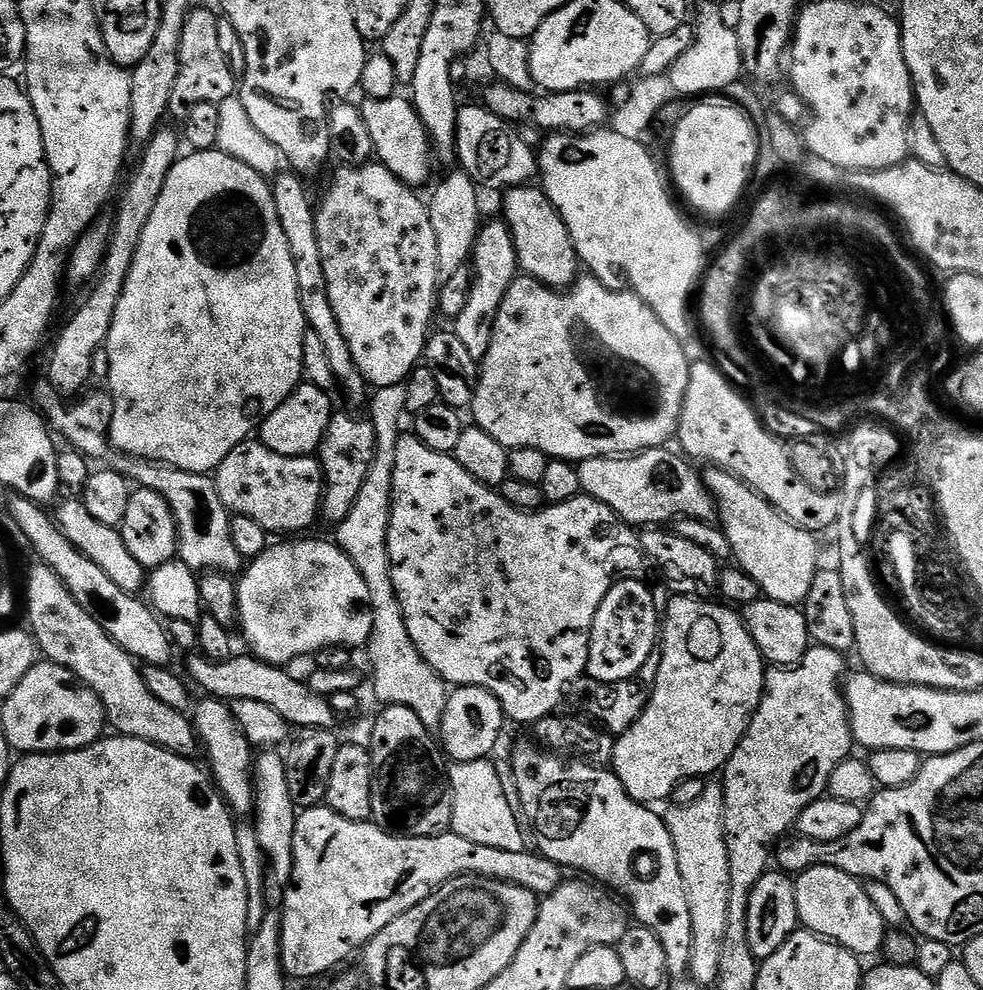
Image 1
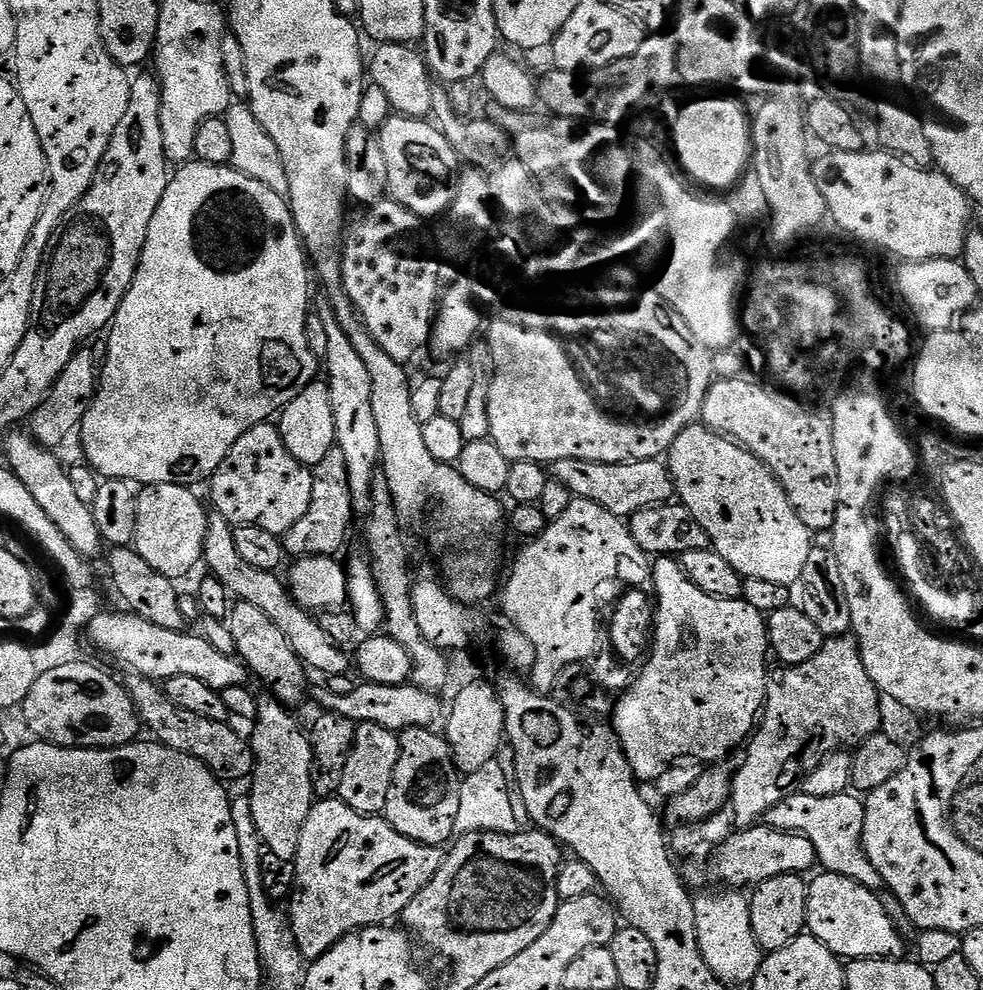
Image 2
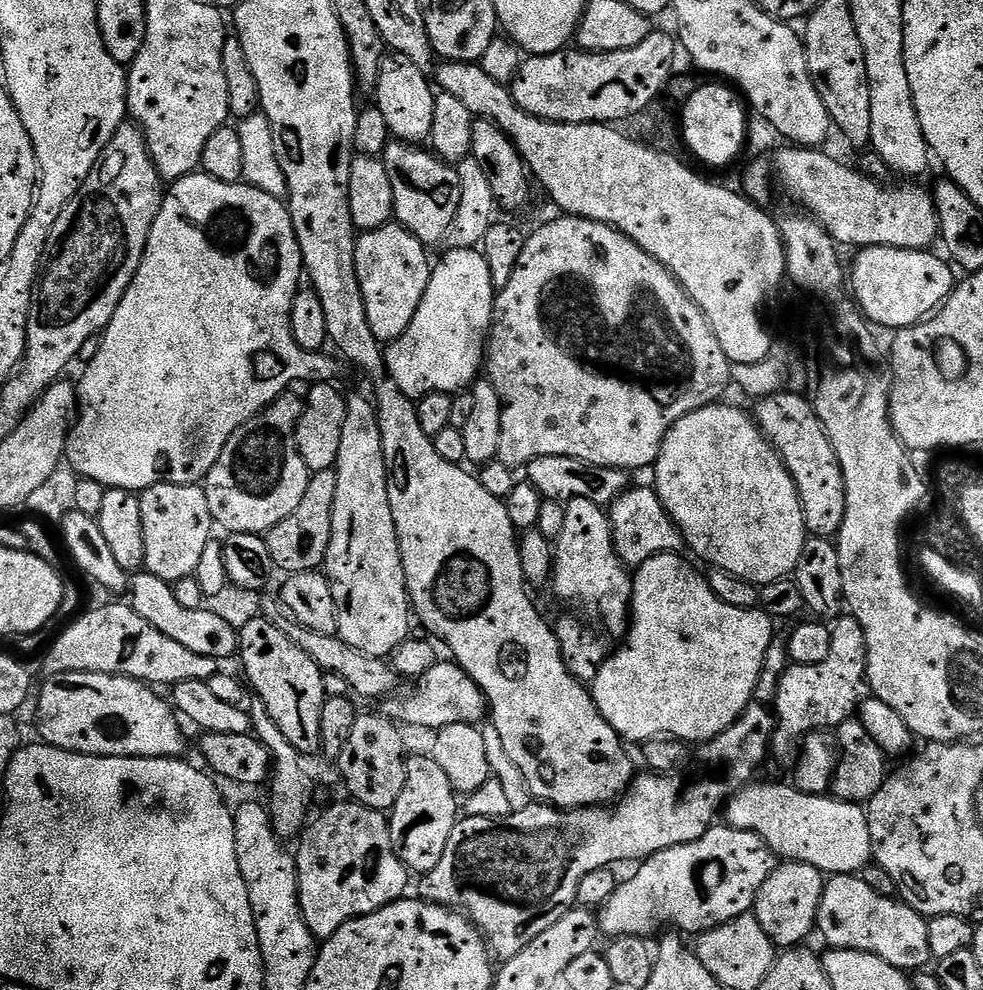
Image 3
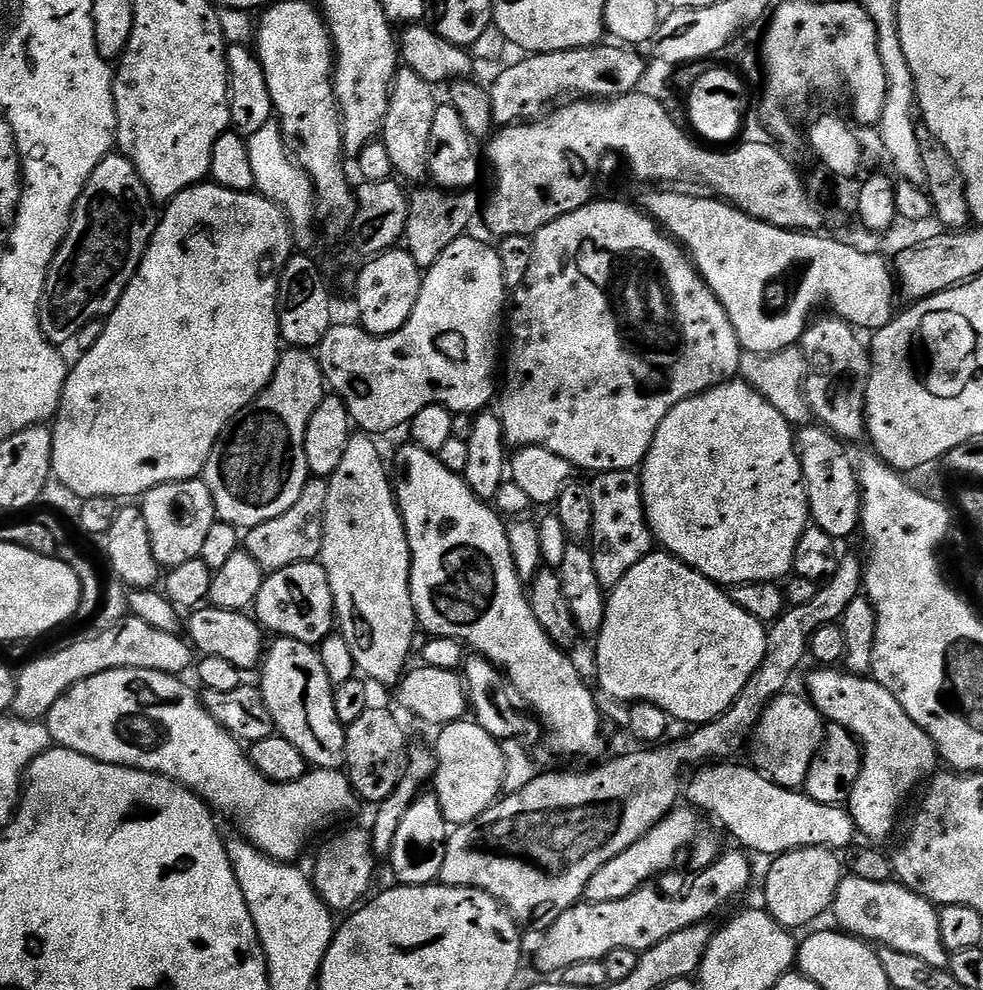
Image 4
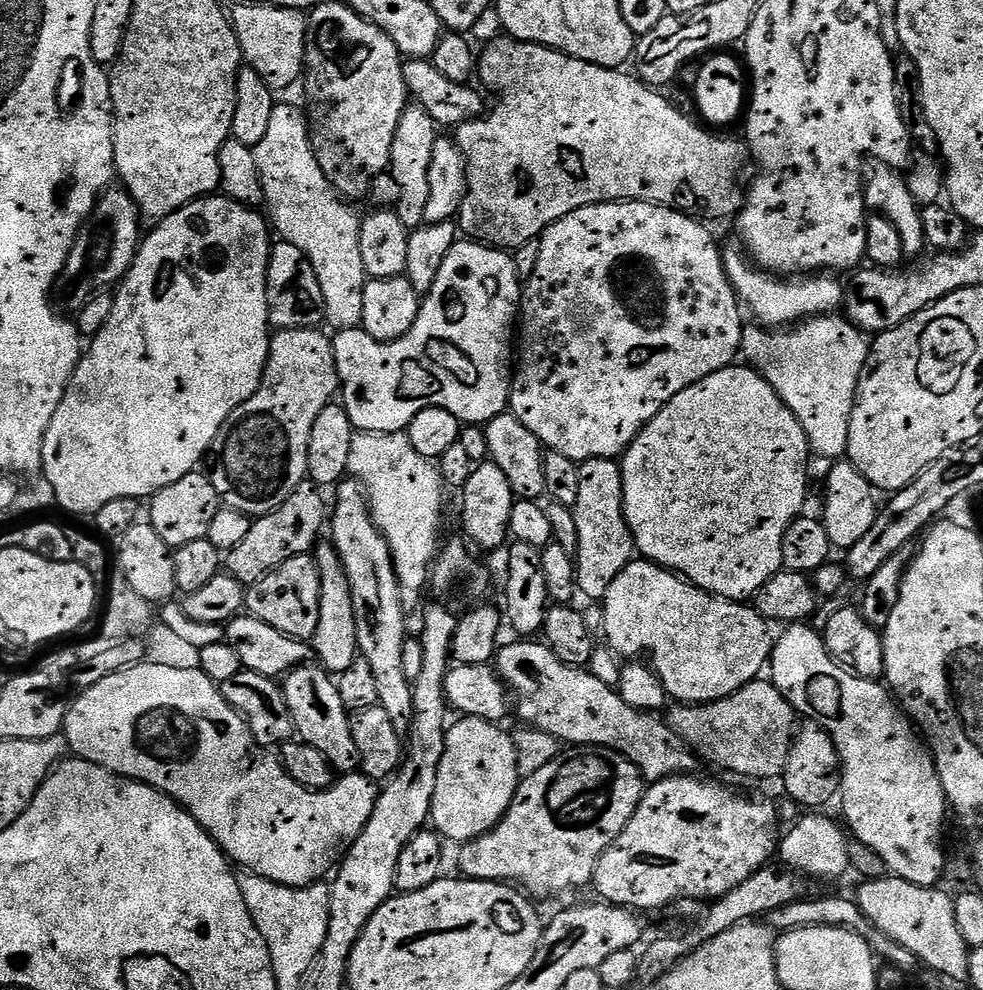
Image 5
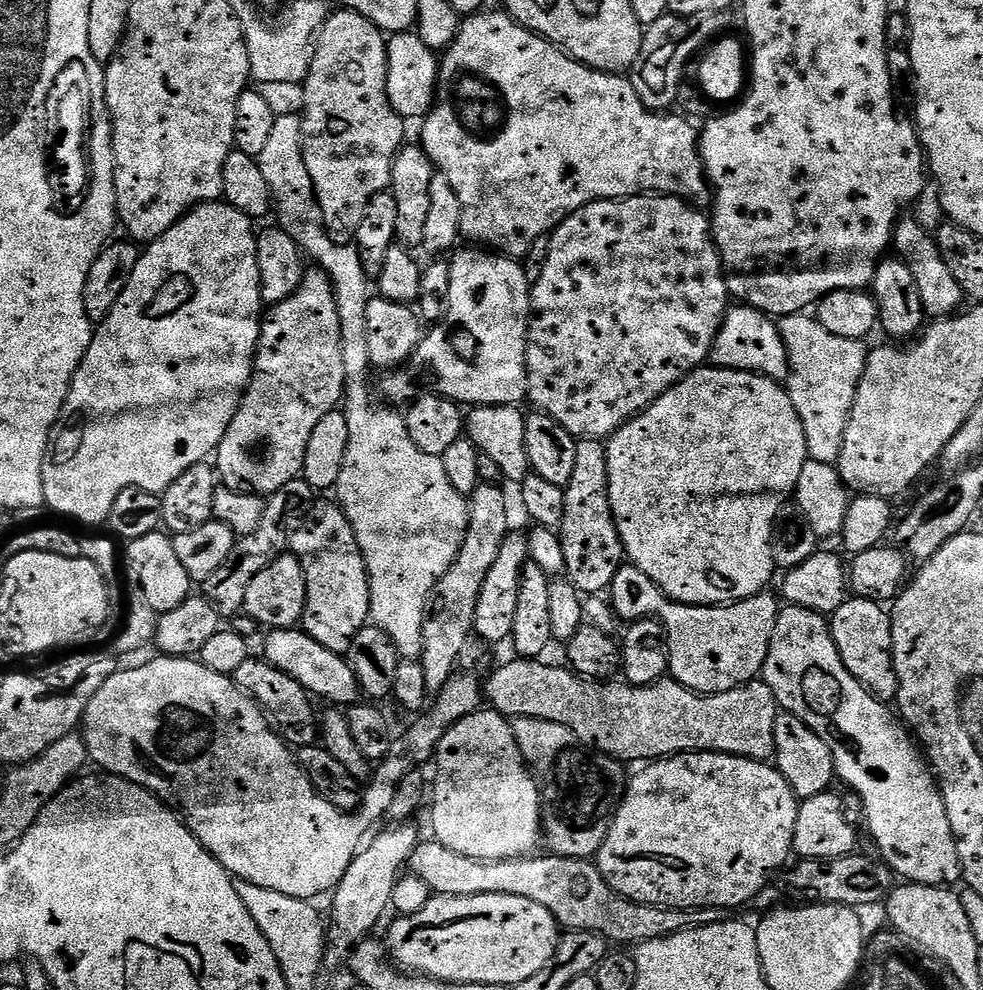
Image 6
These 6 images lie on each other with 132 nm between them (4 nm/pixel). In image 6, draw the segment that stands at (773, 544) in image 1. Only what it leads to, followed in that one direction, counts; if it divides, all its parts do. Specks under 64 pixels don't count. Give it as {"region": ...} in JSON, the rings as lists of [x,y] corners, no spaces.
{"region":[[[701,366],[684,380],[679,380],[666,394],[662,394],[652,405],[637,416],[627,420],[614,435],[607,437],[608,489],[610,510],[622,538],[627,563],[642,570],[654,586],[658,586],[669,600],[677,604],[697,606],[723,606],[737,604],[751,596],[758,596],[769,587],[772,572],[777,571],[772,557],[772,531],[780,512],[793,499],[802,466],[809,459],[806,450],[806,434],[802,422],[790,402],[787,391],[777,381],[758,372],[739,372],[733,368]]]}

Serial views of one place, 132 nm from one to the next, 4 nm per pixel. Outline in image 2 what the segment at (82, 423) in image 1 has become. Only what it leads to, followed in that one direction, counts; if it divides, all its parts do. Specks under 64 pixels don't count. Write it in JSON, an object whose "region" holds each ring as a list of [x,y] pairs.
{"region":[[[215,514],[209,515],[202,564],[205,569],[208,567],[210,575],[222,582],[229,597],[239,602],[250,602],[250,606],[258,606],[258,610],[262,610],[262,614],[266,614],[266,618],[270,618],[270,622],[274,622],[274,626],[282,630],[286,642],[290,642],[294,654],[304,663],[305,669],[312,671],[313,668],[314,671],[321,672],[324,678],[349,675],[349,653],[347,656],[344,653],[347,651],[324,633],[315,615],[296,604],[276,572],[258,570],[250,566],[250,562],[246,562],[242,554],[238,554],[238,546],[234,543],[233,525],[229,524],[226,518]]]}

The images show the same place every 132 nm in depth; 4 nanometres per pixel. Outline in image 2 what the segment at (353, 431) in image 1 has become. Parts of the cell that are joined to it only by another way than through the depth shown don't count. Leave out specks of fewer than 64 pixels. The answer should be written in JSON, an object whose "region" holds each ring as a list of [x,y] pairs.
{"region":[[[334,447],[322,462],[311,465],[312,489],[310,490],[310,506],[306,506],[306,514],[290,526],[290,530],[285,532],[282,543],[285,553],[296,560],[305,560],[311,556],[331,556],[337,555],[336,551],[348,540],[348,531],[352,528],[352,516],[354,509],[352,506],[352,495],[350,494],[350,474],[346,472],[346,454],[342,454],[340,448]]]}

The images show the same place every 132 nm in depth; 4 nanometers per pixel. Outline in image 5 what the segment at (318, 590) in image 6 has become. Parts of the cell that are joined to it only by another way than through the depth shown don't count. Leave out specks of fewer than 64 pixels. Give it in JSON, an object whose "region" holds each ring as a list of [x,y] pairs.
{"region":[[[328,542],[317,545],[314,559],[319,566],[319,576],[322,582],[322,599],[319,602],[318,630],[312,639],[312,648],[320,658],[319,663],[332,674],[345,672],[358,658],[357,646],[357,620],[354,614],[352,591],[349,588],[349,580],[345,574],[345,568],[341,564],[341,558],[336,548]]]}

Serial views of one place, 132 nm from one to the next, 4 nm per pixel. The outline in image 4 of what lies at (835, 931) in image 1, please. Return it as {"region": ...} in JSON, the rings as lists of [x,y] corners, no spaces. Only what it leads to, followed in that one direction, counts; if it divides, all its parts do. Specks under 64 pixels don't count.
{"region":[[[845,875],[830,912],[836,915],[837,922],[841,924],[837,925],[845,933],[876,946],[902,950],[902,954],[914,954],[914,958],[922,958],[922,962],[930,962],[930,966],[948,967],[950,954],[946,946],[942,946],[937,905],[899,882],[866,882],[866,878]]]}

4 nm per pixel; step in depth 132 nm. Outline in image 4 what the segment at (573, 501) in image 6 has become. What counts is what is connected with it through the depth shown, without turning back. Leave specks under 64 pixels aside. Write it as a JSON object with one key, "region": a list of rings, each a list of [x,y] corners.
{"region":[[[639,471],[595,473],[590,480],[590,502],[594,502],[594,522],[590,533],[594,574],[598,574],[598,582],[605,590],[611,590],[654,550],[652,529],[648,527],[648,515],[644,512]]]}

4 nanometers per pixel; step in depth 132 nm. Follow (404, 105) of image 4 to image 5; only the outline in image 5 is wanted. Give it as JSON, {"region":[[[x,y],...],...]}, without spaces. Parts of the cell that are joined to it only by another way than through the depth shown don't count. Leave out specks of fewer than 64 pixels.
{"region":[[[412,102],[405,108],[398,122],[398,130],[394,130],[394,146],[390,171],[394,182],[398,182],[400,200],[395,204],[396,217],[409,228],[423,228],[426,218],[426,201],[430,198],[430,154],[434,150],[434,142],[438,135],[438,126],[426,114],[421,104]]]}

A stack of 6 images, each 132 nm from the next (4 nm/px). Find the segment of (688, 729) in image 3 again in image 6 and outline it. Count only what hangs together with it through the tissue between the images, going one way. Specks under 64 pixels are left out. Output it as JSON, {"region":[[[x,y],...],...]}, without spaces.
{"region":[[[622,566],[614,574],[610,589],[612,608],[624,622],[655,618],[664,625],[671,679],[706,696],[740,688],[763,673],[782,607],[781,601],[770,593],[765,590],[758,596],[723,606],[677,604],[654,586],[642,570],[631,566]]]}

